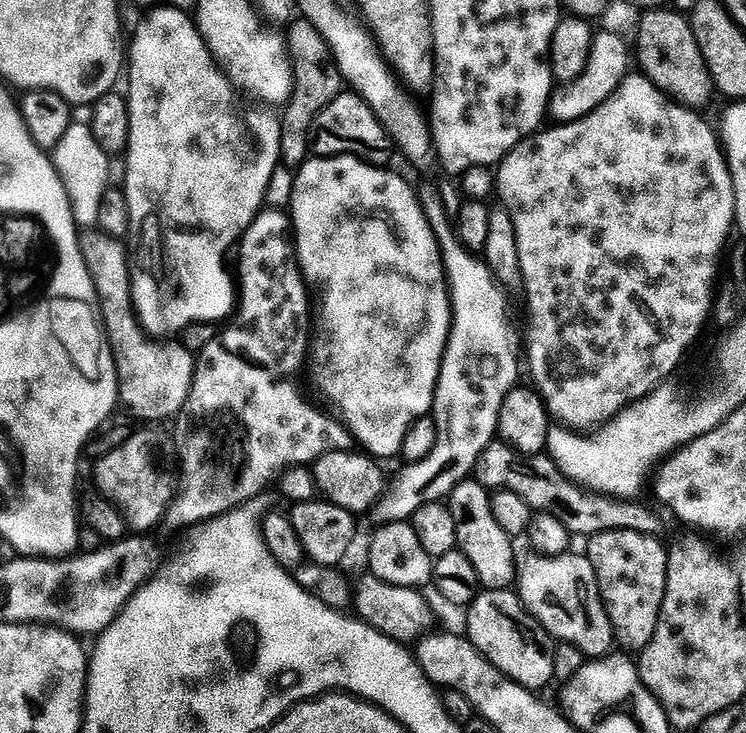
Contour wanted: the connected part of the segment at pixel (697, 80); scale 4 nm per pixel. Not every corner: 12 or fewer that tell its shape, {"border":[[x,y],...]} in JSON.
{"border":[[648,10],[634,40],[643,75],[704,110],[712,75],[683,11]]}

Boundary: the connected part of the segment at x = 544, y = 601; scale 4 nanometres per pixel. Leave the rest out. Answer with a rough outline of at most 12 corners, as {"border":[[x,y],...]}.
{"border":[[587,555],[516,561],[524,609],[553,641],[604,658],[614,633]]}

